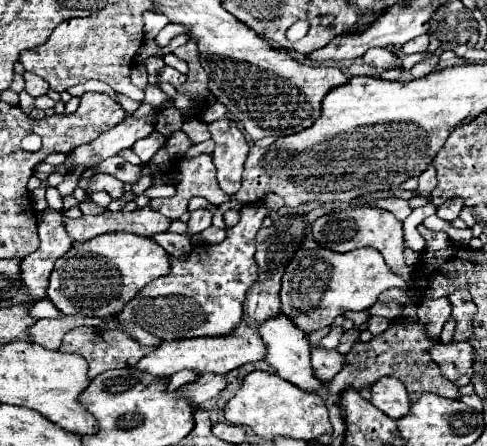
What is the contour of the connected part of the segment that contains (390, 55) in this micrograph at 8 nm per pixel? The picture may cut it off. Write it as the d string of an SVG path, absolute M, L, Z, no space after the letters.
M369 49L363 55L363 61L367 65L381 67L381 69L403 69L403 65L397 59L397 55L393 51L389 51L389 49Z

